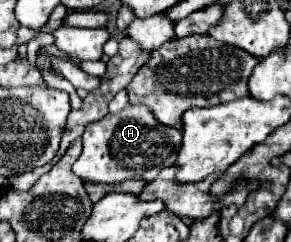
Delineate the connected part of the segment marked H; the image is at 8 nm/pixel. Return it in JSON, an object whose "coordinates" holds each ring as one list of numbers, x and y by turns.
{"coordinates":[[125,107,119,115,93,121,83,131,83,151,73,163,73,173,83,181,121,183,127,179,153,181,161,169,175,165,179,151,179,131,163,127,147,107]]}

